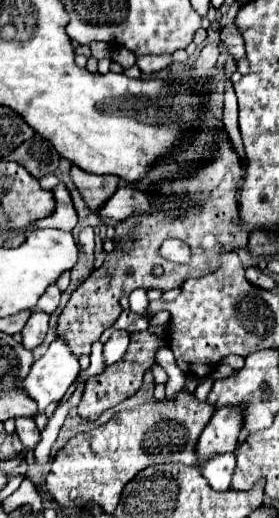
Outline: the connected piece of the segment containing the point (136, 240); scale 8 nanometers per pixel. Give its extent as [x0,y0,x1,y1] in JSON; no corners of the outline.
[56,135,248,355]

